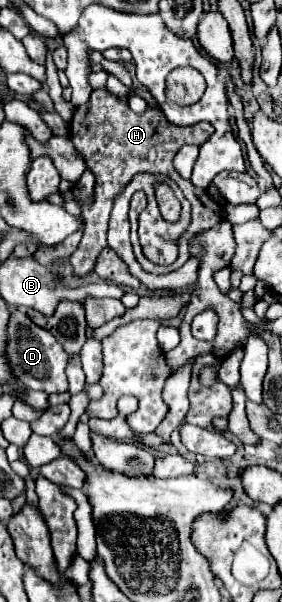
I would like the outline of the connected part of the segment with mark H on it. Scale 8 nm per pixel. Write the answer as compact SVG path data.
M106 88L93 90L90 101L86 105L76 107L72 123L70 123L70 139L76 147L76 151L82 155L82 159L88 163L90 171L96 175L92 203L82 205L84 237L82 237L78 249L70 257L70 263L76 271L76 275L82 277L92 271L98 251L106 245L108 211L112 211L112 199L116 197L116 191L120 191L120 187L124 187L124 183L128 183L128 179L132 179L132 175L142 173L142 171L168 175L170 179L174 179L178 183L184 197L192 203L192 223L190 223L188 231L182 235L180 255L170 267L176 269L176 267L184 265L184 259L186 259L184 247L190 245L190 239L196 233L206 231L222 221L222 207L216 201L212 201L212 197L208 195L206 189L192 187L190 181L182 179L176 173L176 169L172 167L172 159L182 145L186 145L186 143L202 145L212 135L212 131L214 131L214 127L210 123L198 123L192 127L176 127L176 125L168 123L168 119L164 117L164 113L160 109L154 109L154 107L148 107L146 113L138 115L128 107L126 99L116 97Z

